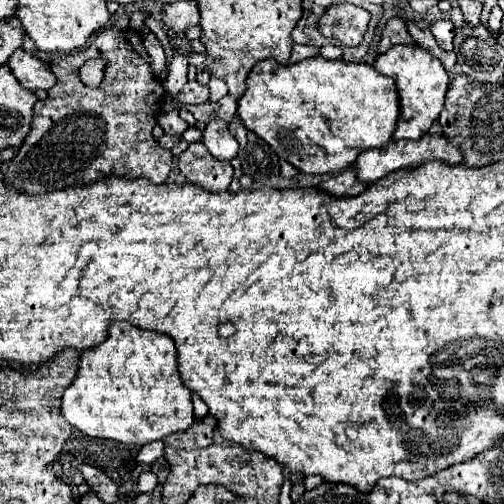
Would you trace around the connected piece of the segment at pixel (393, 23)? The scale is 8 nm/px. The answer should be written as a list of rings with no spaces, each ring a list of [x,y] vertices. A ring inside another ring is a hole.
[[[392,18],[388,20],[386,28],[382,30],[382,38],[378,42],[378,54],[390,50],[396,44],[414,44],[412,36],[408,40],[408,30],[406,30],[406,22],[402,18]]]

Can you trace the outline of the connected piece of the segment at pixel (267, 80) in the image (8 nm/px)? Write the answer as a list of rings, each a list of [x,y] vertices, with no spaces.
[[[314,56],[298,64],[278,64],[276,60],[258,62],[248,74],[248,90],[238,100],[238,116],[244,126],[266,140],[272,150],[306,174],[330,174],[350,168],[360,152],[384,146],[396,128],[400,100],[390,76],[382,76],[370,64],[350,64]]]

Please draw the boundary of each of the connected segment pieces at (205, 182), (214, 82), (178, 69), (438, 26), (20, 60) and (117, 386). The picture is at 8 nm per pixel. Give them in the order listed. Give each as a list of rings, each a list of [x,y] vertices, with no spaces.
[[[202,142],[188,144],[188,148],[178,158],[178,168],[188,182],[200,184],[210,192],[228,190],[234,172],[230,162],[214,160]]]
[[[214,76],[210,78],[208,88],[210,88],[210,102],[218,102],[222,96],[226,96],[226,94],[228,94],[226,84],[224,84],[220,78],[214,78]]]
[[[178,52],[176,56],[174,56],[174,60],[172,60],[172,64],[170,64],[170,70],[168,70],[168,78],[164,80],[164,88],[166,88],[166,92],[170,94],[170,96],[174,96],[174,94],[178,94],[180,92],[180,88],[186,84],[186,74],[188,74],[188,56],[186,54],[182,54],[182,52]]]
[[[436,20],[430,24],[430,32],[434,34],[438,46],[442,50],[452,50],[452,40],[454,40],[454,24],[450,20]]]
[[[22,48],[16,50],[8,58],[6,66],[12,70],[12,74],[16,76],[16,80],[20,82],[20,86],[26,88],[26,90],[38,90],[38,88],[50,90],[56,84],[56,78],[50,72],[48,64],[42,62],[40,58],[32,56],[32,54],[28,54]]]
[[[114,322],[110,326],[108,338],[100,346],[80,354],[78,378],[66,388],[60,408],[64,420],[84,436],[136,446],[162,440],[168,434],[188,430],[194,424],[192,392],[180,380],[172,338],[150,330],[134,330],[130,322]]]

